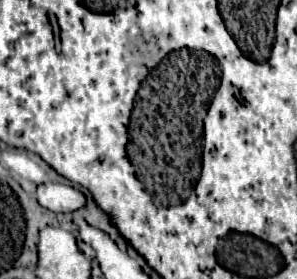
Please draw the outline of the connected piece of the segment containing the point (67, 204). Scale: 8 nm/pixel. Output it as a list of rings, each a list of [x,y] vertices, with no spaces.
[[[41,184],[37,188],[37,200],[43,208],[51,212],[75,212],[87,204],[87,198],[81,190],[67,184]]]

